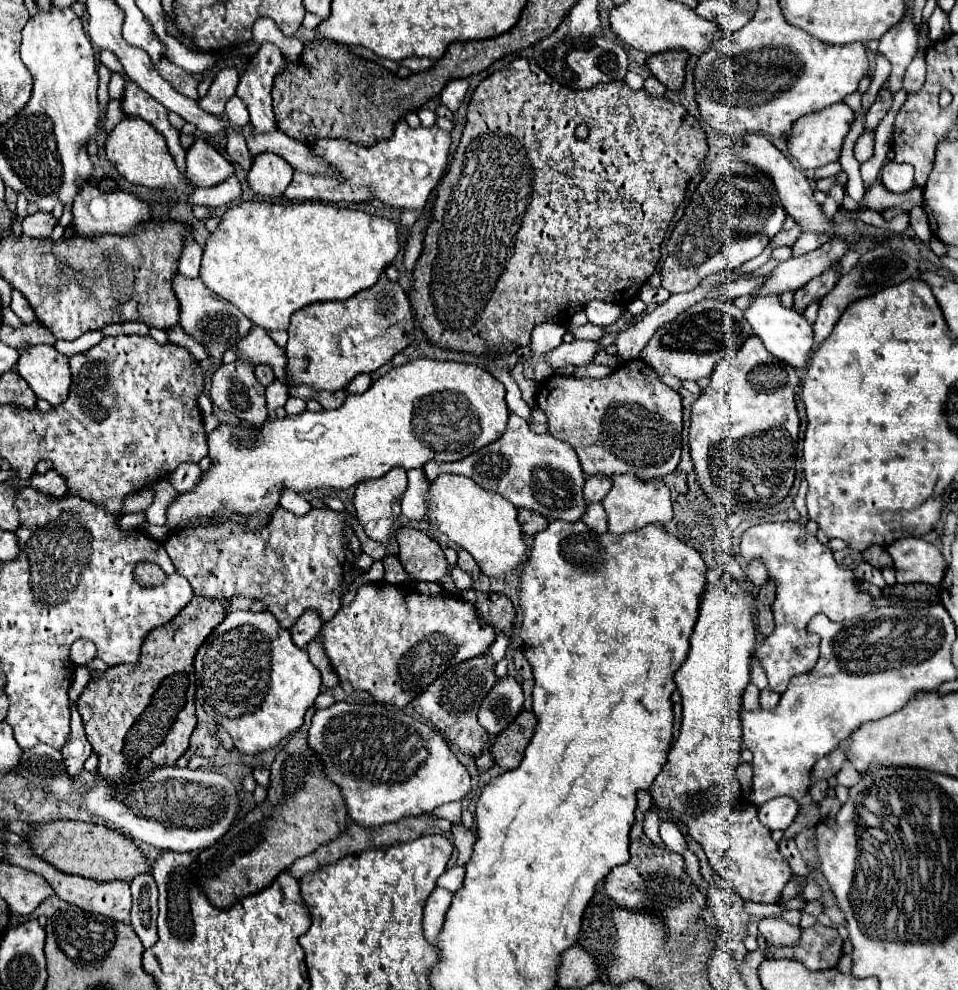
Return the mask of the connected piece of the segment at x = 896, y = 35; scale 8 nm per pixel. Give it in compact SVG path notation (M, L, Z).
M904 17L902 23L892 27L892 31L886 31L884 37L880 39L878 51L890 61L892 71L888 77L888 85L884 85L892 95L900 91L902 87L902 77L906 67L910 65L918 45L918 29L914 27L910 17Z

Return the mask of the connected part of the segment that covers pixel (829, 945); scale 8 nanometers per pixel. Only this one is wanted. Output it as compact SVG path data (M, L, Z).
M820 923L806 929L800 943L792 947L772 947L768 945L768 957L772 955L788 955L792 959L800 959L810 971L832 969L836 967L842 955L842 937L834 927L822 927Z

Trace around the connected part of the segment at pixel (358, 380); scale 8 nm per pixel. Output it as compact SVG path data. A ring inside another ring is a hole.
M358 375L352 379L352 383L346 389L348 389L348 393L364 393L370 387L370 383L372 383L370 375Z

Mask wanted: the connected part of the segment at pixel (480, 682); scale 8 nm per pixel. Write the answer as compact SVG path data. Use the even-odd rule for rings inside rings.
M480 655L468 661L462 661L458 665L452 665L412 701L412 707L416 709L416 713L426 721L430 721L434 727L438 727L448 739L448 743L454 745L456 751L474 759L480 757L480 753L490 747L490 735L478 723L476 713L480 709L480 703L484 701L484 697L488 695L488 691L496 681L494 665L496 663L490 655Z

